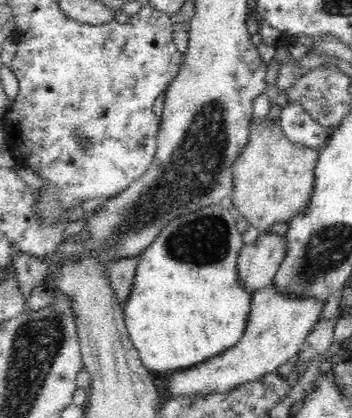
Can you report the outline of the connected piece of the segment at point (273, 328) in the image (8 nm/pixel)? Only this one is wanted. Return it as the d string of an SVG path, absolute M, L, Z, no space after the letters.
M272 284L252 295L251 312L249 312L242 339L234 347L228 348L221 355L214 356L204 363L167 372L163 378L163 386L169 398L229 392L241 384L259 380L261 376L275 372L281 364L285 364L289 358L298 354L327 304L317 299L283 294Z

